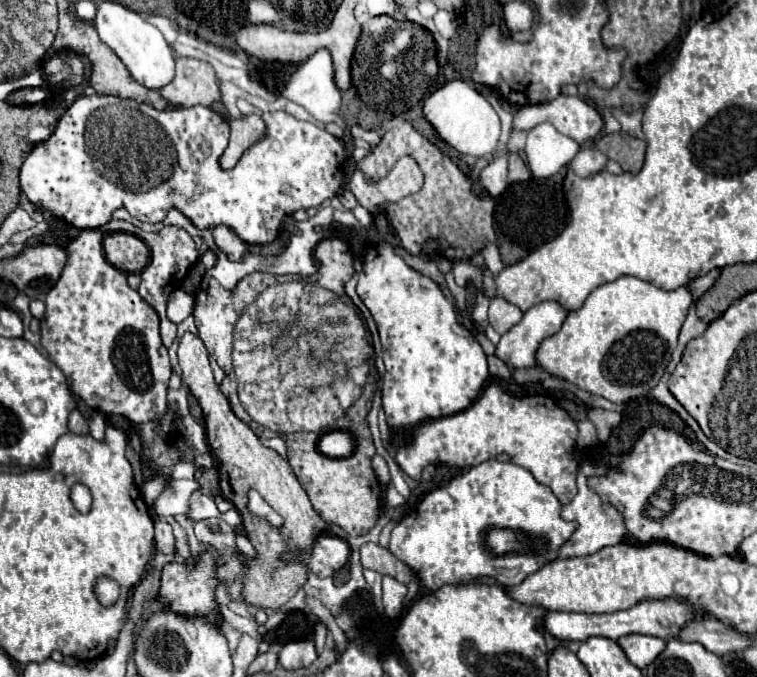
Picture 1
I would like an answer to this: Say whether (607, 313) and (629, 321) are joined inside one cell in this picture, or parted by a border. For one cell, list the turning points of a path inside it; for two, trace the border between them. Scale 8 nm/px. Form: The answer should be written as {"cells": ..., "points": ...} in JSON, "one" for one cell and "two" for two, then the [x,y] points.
{"cells":"one","points":[[617,317]]}

